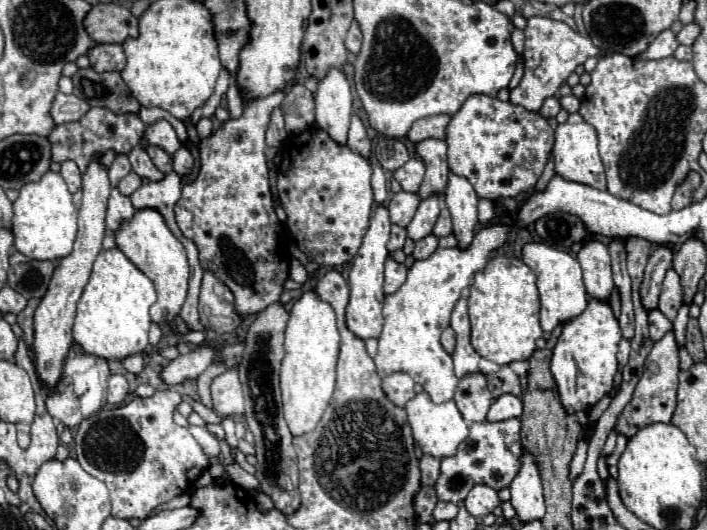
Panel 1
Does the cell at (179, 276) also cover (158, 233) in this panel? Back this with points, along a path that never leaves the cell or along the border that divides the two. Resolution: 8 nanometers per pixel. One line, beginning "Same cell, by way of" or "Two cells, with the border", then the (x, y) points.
Same cell, by way of (162, 242)

